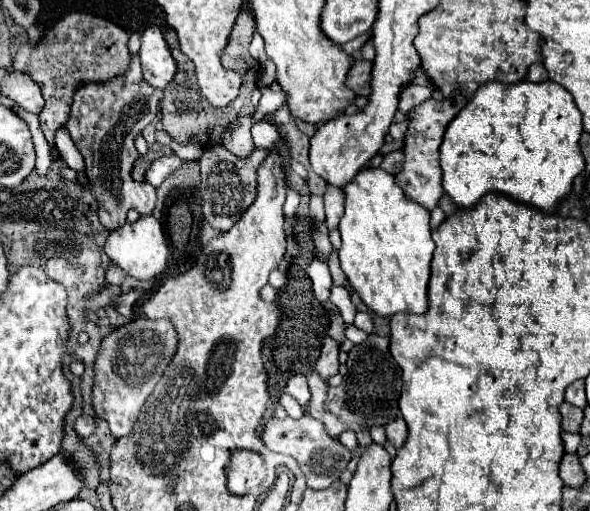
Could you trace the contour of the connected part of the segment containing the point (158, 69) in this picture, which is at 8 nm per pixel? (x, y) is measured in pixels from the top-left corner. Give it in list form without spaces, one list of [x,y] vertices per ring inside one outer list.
[[[151,25],[141,33],[139,59],[143,67],[143,79],[151,83],[151,87],[165,89],[167,83],[173,79],[177,65],[157,25]]]

